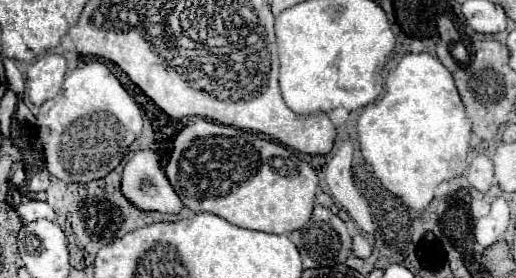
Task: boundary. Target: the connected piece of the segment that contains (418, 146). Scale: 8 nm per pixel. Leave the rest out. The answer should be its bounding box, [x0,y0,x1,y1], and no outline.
[357,53,471,213]

